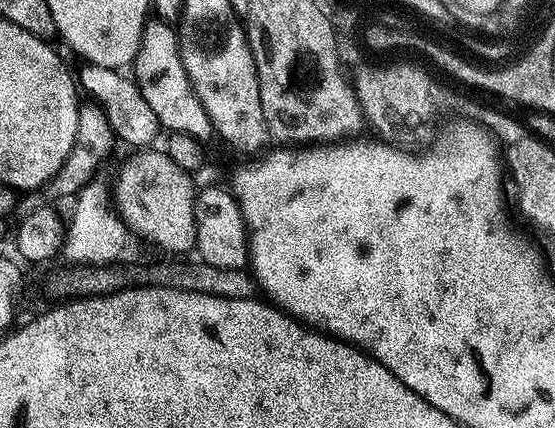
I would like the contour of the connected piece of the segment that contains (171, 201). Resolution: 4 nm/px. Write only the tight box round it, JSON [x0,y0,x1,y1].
[111,150,197,254]

